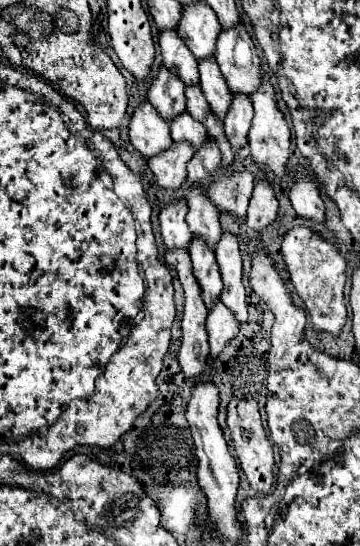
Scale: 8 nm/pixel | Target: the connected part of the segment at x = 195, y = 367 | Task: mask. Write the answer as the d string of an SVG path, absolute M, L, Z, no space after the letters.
M166 250L166 262L176 268L178 278L184 288L184 316L180 322L182 338L180 338L180 350L178 350L178 364L188 380L196 380L204 370L206 370L206 358L208 358L208 336L204 330L204 322L208 316L208 310L204 310L204 302L200 302L200 288L196 286L196 278L192 276L192 262L190 256L184 254L184 250Z

